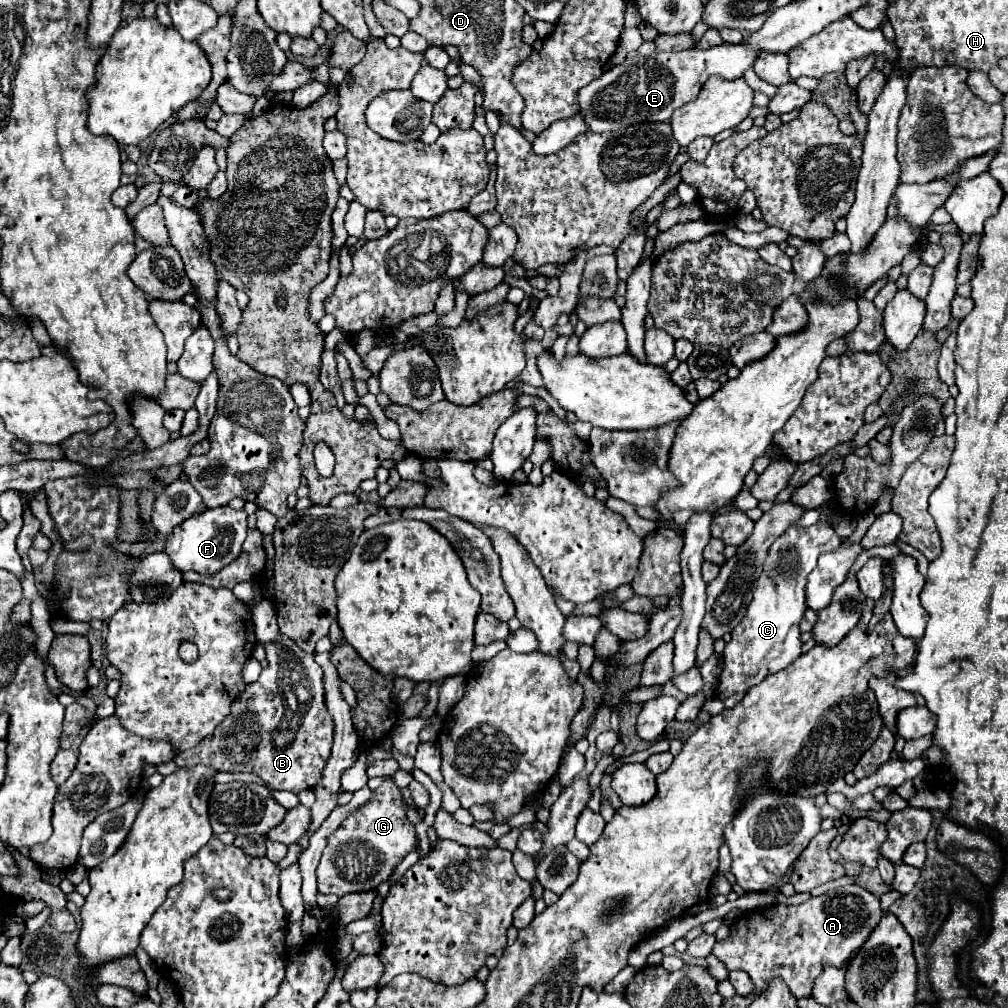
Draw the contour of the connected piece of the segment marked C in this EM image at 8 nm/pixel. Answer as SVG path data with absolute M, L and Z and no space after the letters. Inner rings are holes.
M814 524L808 528L788 528L768 550L764 570L758 578L754 598L748 604L746 616L732 630L732 640L724 648L724 668L718 678L716 694L726 708L736 706L742 696L760 684L768 670L792 664L802 652L800 622L806 612L806 578L816 568L822 552L832 552L840 546L840 536L828 524Z

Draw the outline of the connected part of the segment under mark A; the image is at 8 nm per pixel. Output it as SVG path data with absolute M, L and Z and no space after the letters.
M846 884L834 892L826 892L822 896L812 896L810 900L798 904L798 906L784 906L774 904L758 910L744 912L736 924L730 928L730 936L716 942L712 954L724 962L728 970L744 970L750 974L754 986L758 992L764 992L770 984L770 980L780 978L788 984L790 992L796 998L810 998L814 980L822 974L824 966L844 966L852 952L858 950L874 932L880 918L884 916L884 910L880 908L880 896L872 894L858 884Z

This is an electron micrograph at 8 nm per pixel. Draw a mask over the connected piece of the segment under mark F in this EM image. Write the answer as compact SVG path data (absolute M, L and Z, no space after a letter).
M230 506L206 510L176 526L176 530L172 530L172 536L168 536L170 540L166 540L164 552L172 558L174 566L180 572L194 570L200 574L212 574L240 556L242 542L246 540L246 530L244 510L232 510Z

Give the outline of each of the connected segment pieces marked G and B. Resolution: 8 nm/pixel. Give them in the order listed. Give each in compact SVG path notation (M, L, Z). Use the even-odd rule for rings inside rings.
M384 780L380 788L374 790L372 798L350 814L340 828L328 836L328 846L322 852L316 876L320 894L344 896L350 892L374 890L382 880L386 880L402 858L418 846L418 836L414 826L408 822L402 806L402 794L394 780Z
M282 634L264 648L268 668L232 702L228 718L214 734L204 738L194 750L174 756L174 762L178 768L204 764L220 772L252 772L274 790L298 794L320 782L332 748L334 722L324 706L322 668L316 664L314 654L302 652Z

